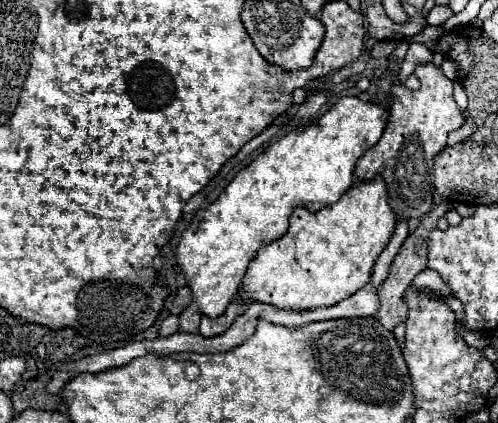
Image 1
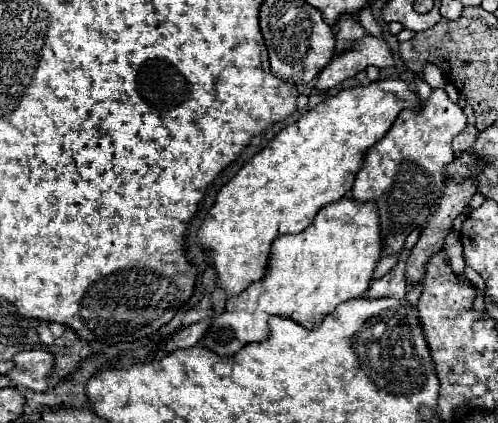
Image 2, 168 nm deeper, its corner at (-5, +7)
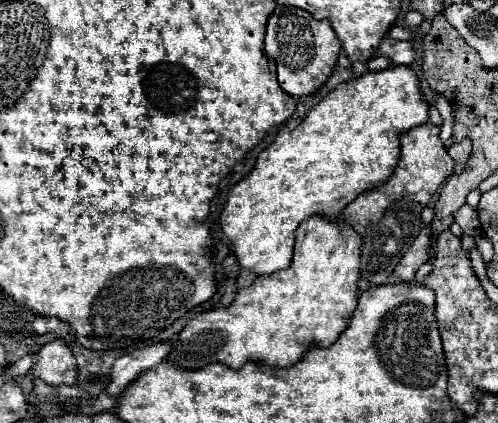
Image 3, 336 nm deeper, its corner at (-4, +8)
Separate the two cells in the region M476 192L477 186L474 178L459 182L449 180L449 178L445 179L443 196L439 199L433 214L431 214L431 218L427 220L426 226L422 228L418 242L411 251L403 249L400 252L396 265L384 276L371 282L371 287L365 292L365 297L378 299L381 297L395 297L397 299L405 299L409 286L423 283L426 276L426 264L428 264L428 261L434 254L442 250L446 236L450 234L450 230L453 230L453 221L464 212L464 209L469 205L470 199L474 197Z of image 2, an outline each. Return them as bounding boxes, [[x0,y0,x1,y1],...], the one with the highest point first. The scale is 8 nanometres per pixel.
[[406,178,477,286],[365,249,411,299]]

